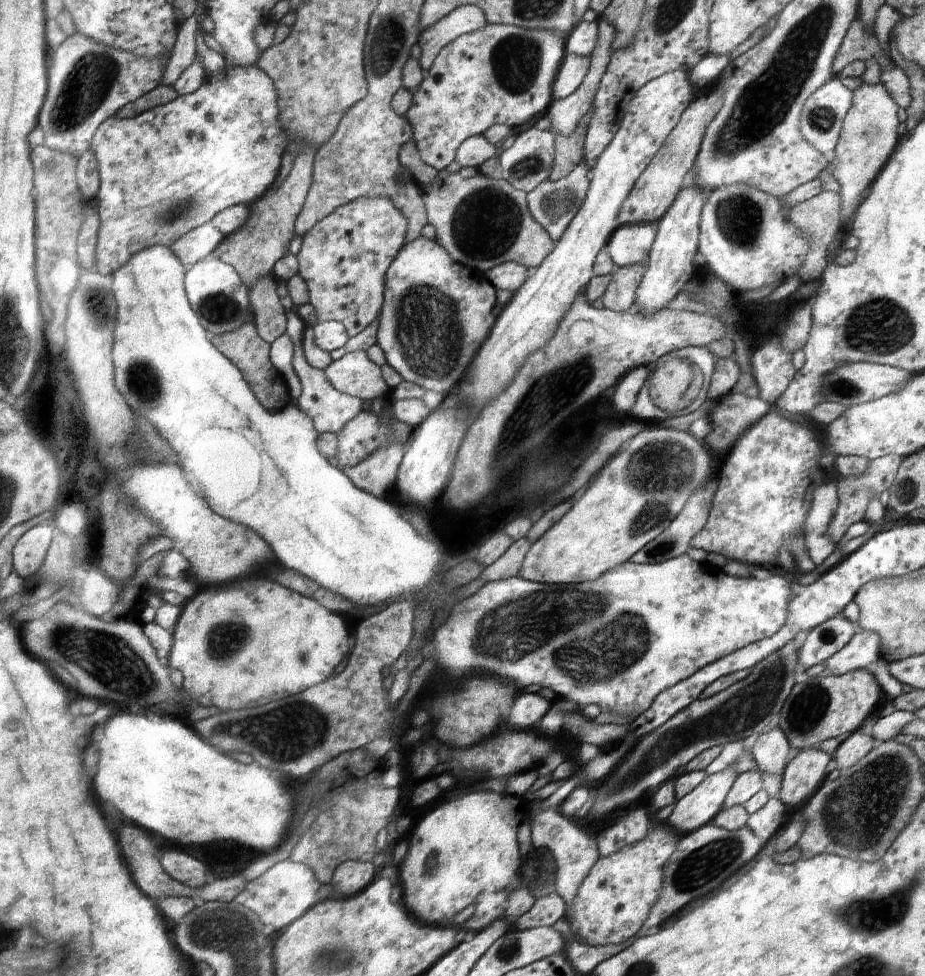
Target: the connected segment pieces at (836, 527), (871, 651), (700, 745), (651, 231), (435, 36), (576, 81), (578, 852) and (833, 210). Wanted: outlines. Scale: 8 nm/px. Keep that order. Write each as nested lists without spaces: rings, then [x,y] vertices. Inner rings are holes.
[[[894,453],[887,454],[885,457],[878,457],[877,459],[870,459],[868,462],[868,468],[866,472],[860,476],[860,478],[844,477],[835,475],[835,479],[838,484],[838,508],[836,508],[836,514],[832,522],[830,522],[830,538],[834,542],[838,543],[842,540],[842,536],[846,534],[846,530],[854,524],[854,522],[860,522],[864,518],[864,512],[866,512],[866,506],[870,502],[870,498],[874,494],[880,495],[880,492],[889,489],[896,472],[898,472],[901,460],[903,457]]]
[[[856,628],[850,642],[823,662],[825,673],[842,675],[858,669],[871,668],[880,657],[878,634]]]
[[[800,632],[796,638],[786,642],[764,661],[757,662],[752,672],[724,690],[702,699],[698,698],[688,708],[676,716],[634,741],[633,747],[617,766],[603,779],[598,788],[591,791],[594,803],[588,816],[593,820],[602,820],[602,814],[608,816],[610,810],[634,802],[644,796],[646,790],[658,788],[660,784],[673,780],[684,772],[684,768],[695,758],[712,746],[728,745],[729,742],[742,741],[747,736],[760,732],[770,720],[778,720],[794,686],[796,670],[800,668],[798,650],[809,632]]]
[[[649,222],[646,224],[629,224],[617,227],[614,233],[606,242],[605,251],[608,256],[613,259],[616,268],[622,266],[630,266],[630,264],[640,264],[642,260],[647,262],[650,250],[652,249],[653,242],[657,236],[657,223]]]
[[[462,5],[455,8],[430,26],[419,38],[416,44],[420,44],[419,62],[426,72],[433,68],[437,55],[454,41],[454,38],[463,34],[472,33],[486,26],[488,19],[482,7],[476,5]]]
[[[565,53],[557,78],[554,78],[553,100],[562,100],[576,93],[588,76],[589,66],[589,56]]]
[[[550,808],[546,812],[544,810],[538,812],[534,818],[531,818],[530,823],[531,842],[534,848],[537,850],[544,847],[553,856],[555,890],[564,899],[565,914],[568,914],[582,882],[584,882],[598,858],[601,857],[595,836],[586,834],[573,818],[564,816],[557,808]]]
[[[822,191],[820,194],[808,198],[789,209],[788,218],[800,232],[808,232],[810,236],[810,254],[806,254],[806,262],[802,264],[799,278],[802,282],[820,280],[826,265],[829,263],[830,244],[836,240],[841,230],[840,218],[840,196],[834,191]]]

